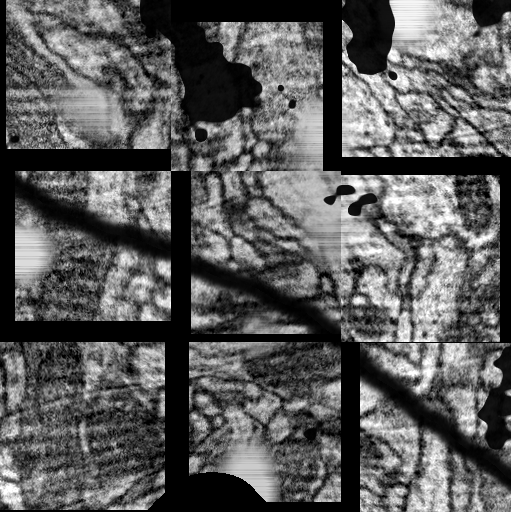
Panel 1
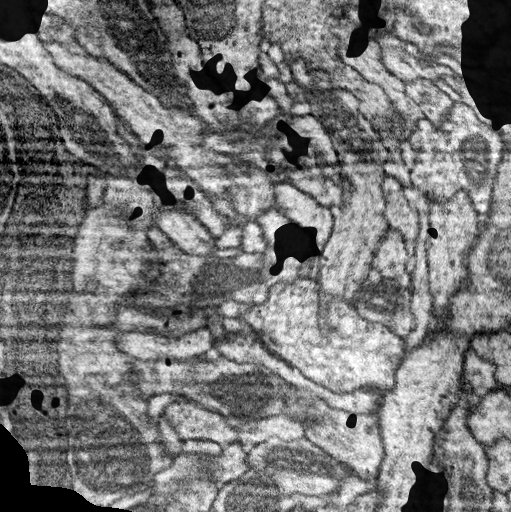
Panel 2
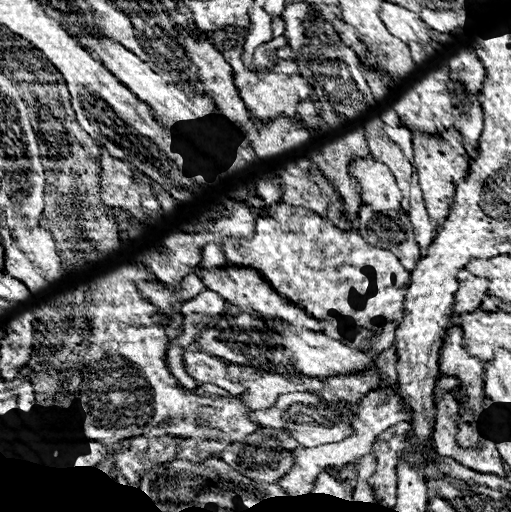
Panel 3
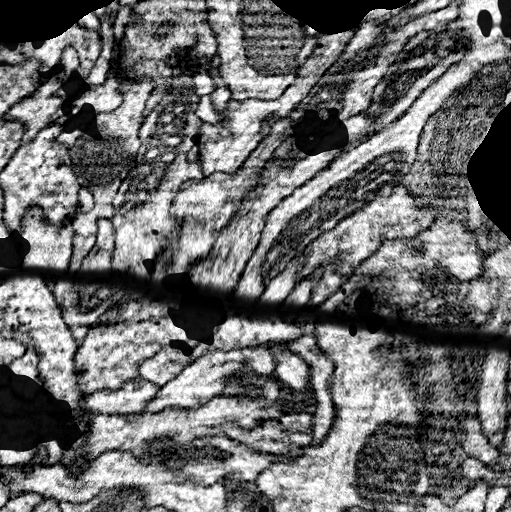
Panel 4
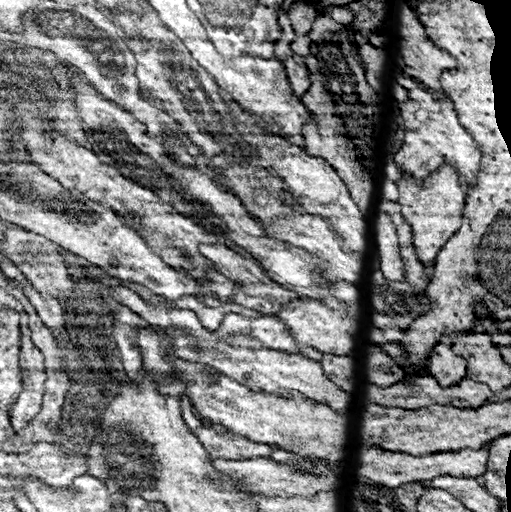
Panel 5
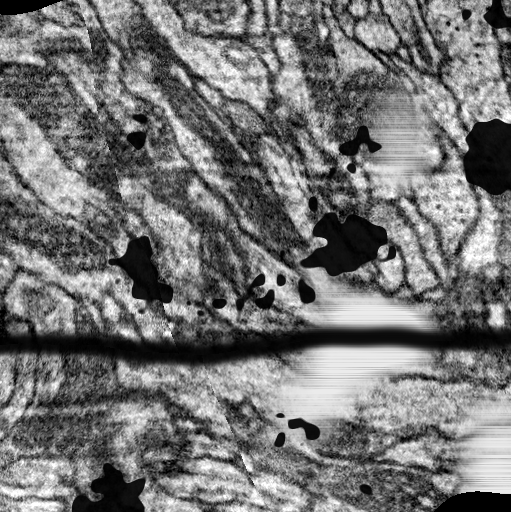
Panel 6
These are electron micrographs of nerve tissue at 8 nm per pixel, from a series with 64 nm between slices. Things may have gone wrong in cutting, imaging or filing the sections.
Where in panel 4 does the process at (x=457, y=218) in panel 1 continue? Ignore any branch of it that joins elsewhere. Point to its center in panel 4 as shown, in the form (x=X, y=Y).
(x=39, y=176)

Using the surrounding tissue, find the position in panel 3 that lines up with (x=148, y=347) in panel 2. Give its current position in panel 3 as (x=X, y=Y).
(x=153, y=292)

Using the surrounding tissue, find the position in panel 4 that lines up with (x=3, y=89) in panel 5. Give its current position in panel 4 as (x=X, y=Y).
(x=490, y=114)

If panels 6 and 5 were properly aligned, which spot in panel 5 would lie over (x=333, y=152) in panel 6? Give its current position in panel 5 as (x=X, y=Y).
(x=365, y=154)

